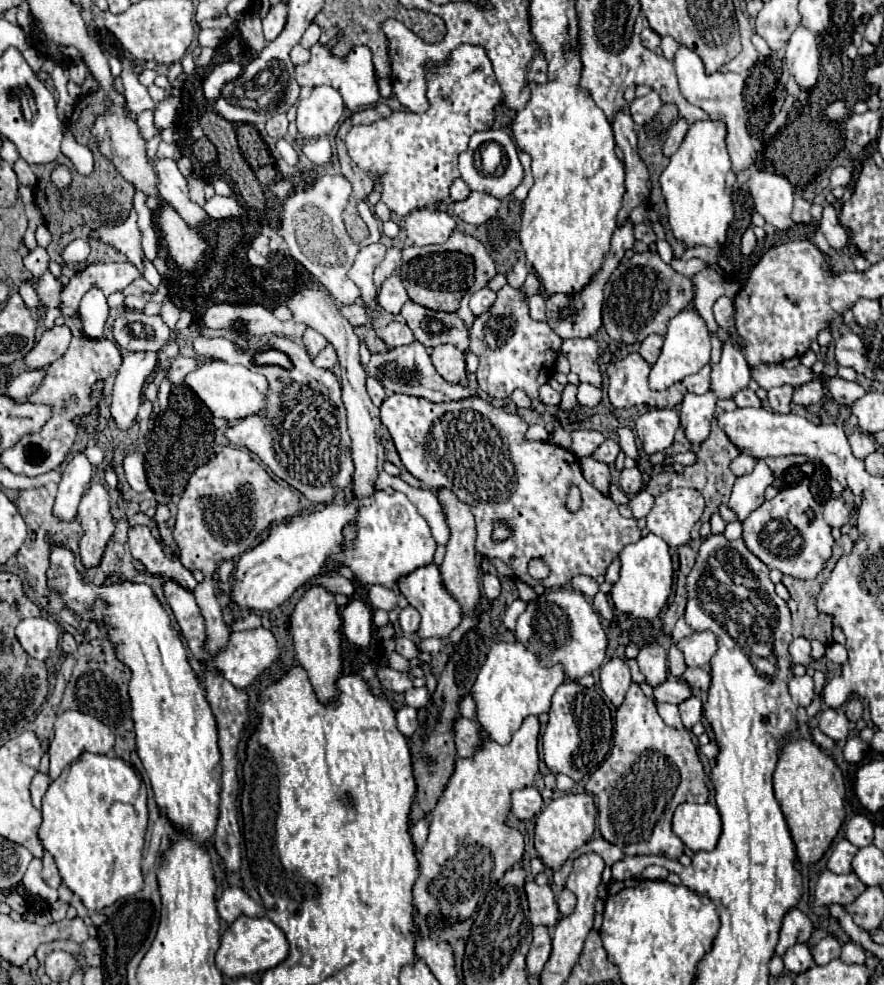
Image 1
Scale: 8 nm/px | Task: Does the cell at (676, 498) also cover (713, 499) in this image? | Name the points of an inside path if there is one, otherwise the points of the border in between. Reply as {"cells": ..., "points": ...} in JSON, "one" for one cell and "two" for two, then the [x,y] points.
{"cells":"two","points":[[655,498],[675,488],[694,488],[702,492],[702,495],[705,497],[706,508],[700,520],[692,528],[691,539],[693,541]]}

